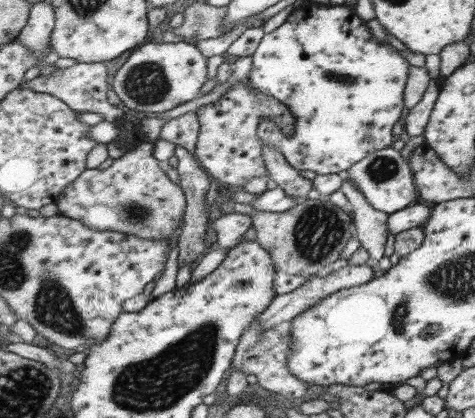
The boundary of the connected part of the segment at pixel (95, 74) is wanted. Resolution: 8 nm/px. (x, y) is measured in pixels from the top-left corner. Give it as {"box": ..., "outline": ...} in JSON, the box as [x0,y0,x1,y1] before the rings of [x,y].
{"box":[19,62,124,124],"outline":[[[104,62],[98,64],[76,63],[72,67],[56,71],[52,76],[39,76],[29,82],[24,82],[20,84],[19,88],[52,94],[80,113],[104,114],[109,123],[116,124],[124,118],[119,108],[108,102],[108,68]]]}

